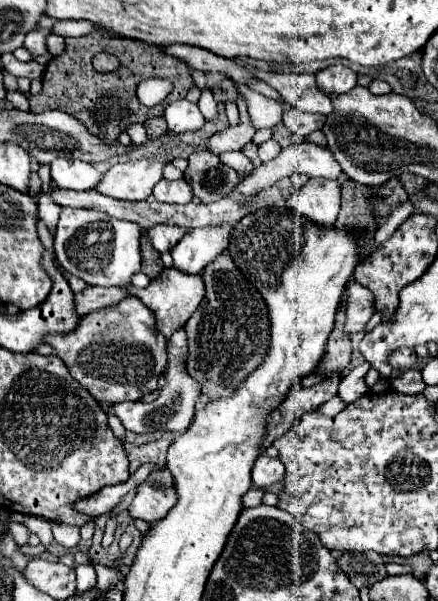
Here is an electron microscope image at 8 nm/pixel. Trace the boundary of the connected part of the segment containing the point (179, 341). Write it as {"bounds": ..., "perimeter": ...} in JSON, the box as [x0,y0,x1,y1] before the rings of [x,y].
{"bounds":[112,329,200,433],"perimeter":[[[178,329],[170,337],[168,361],[170,361],[170,367],[166,371],[166,387],[160,389],[160,397],[156,401],[152,401],[152,403],[144,403],[144,401],[116,403],[112,407],[112,413],[122,421],[126,431],[132,431],[132,433],[152,433],[156,429],[184,431],[192,423],[192,417],[196,411],[194,405],[200,397],[200,385],[184,371],[184,363],[186,363],[186,331],[184,329]]]}

